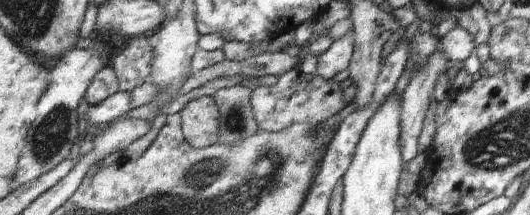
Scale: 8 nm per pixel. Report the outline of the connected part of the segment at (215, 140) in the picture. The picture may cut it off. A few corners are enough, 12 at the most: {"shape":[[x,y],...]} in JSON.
{"shape":[[212,97],[190,101],[180,113],[194,149],[220,143],[220,111]]}

